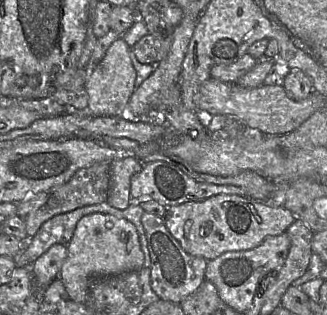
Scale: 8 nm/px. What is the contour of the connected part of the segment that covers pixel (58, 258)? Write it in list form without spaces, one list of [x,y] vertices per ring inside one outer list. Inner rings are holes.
[[[54,244],[31,264],[30,270],[35,287],[45,290],[58,278],[67,253],[66,244]]]

